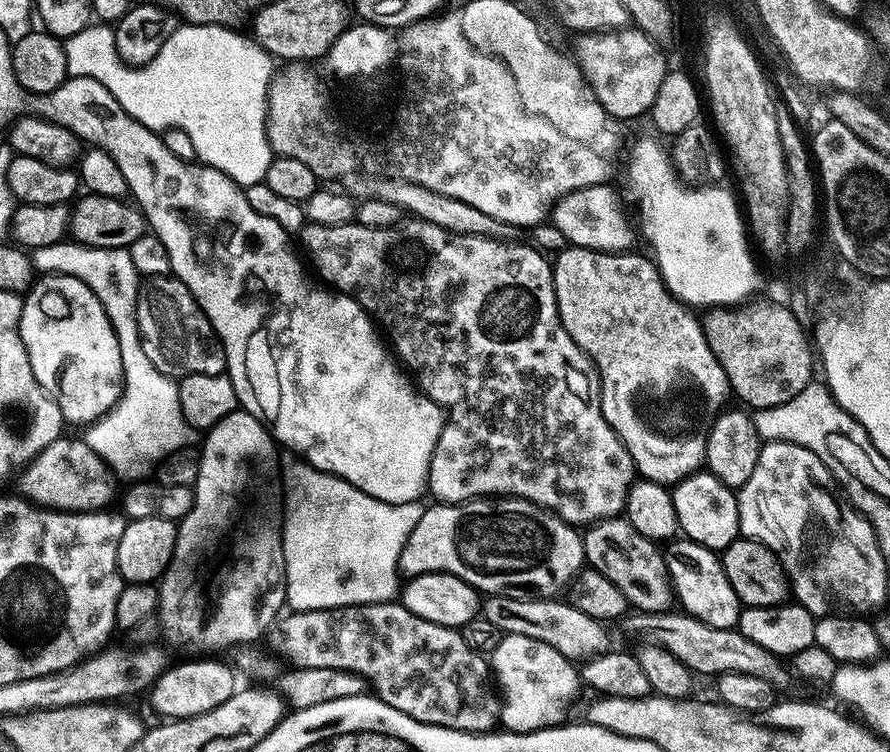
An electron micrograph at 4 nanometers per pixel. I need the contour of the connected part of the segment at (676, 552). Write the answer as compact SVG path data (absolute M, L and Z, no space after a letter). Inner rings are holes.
M687 538L673 539L663 553L664 569L668 572L675 599L681 604L679 607L704 624L735 629L740 623L742 605L738 594L734 594L734 586L730 586L730 578L726 578L721 557L713 549L703 548Z

